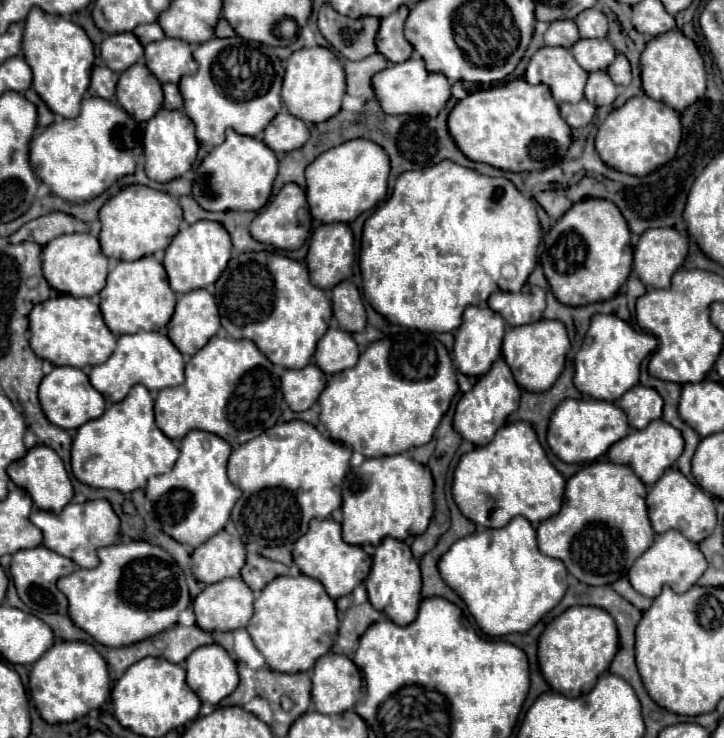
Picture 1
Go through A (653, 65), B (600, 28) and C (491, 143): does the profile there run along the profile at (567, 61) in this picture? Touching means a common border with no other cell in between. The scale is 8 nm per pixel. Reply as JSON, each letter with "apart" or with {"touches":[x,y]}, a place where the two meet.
{"A":"apart","B":"apart","C":{"touches":[543,84]}}

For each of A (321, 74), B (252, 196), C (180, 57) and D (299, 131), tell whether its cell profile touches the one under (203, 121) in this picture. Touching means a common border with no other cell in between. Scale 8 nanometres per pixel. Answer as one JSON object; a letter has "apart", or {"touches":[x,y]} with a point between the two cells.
{"A":{"touches":[281,85]},"B":{"touches":[224,138]},"C":{"touches":[195,62]},"D":{"touches":[270,122]}}

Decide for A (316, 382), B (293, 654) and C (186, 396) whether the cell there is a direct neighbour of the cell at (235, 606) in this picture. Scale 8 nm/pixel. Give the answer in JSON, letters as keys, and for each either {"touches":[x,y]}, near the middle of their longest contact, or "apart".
{"A":"apart","B":{"touches":[252,612]},"C":"apart"}

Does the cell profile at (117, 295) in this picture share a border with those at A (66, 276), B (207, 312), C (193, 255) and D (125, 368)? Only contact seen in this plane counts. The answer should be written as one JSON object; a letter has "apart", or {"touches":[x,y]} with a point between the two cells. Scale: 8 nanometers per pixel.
{"A":{"touches":[105,281]},"B":{"touches":[172,314]},"C":{"touches":[167,279]},"D":{"touches":[141,330]}}

